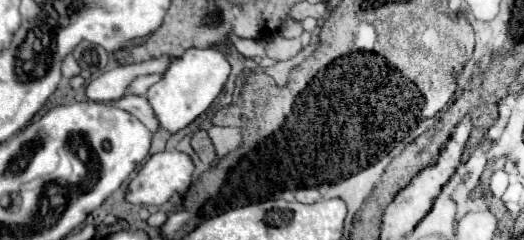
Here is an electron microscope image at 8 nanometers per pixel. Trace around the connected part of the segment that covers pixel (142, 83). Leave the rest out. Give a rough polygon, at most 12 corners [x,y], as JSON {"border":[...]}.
{"border":[[161,74],[139,76],[127,86],[127,94],[143,96]]}

